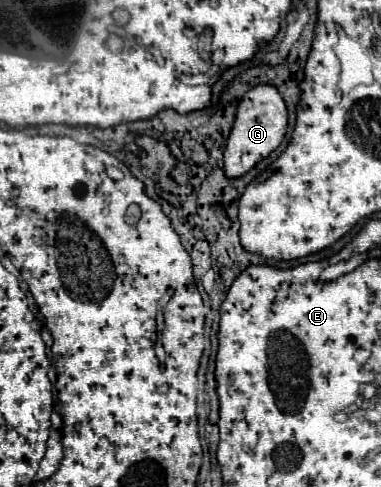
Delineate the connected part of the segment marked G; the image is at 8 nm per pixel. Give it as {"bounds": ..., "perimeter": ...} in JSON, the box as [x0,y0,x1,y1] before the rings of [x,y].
{"bounds":[223,84,287,178],"perimeter":[[[261,84],[261,86],[251,88],[243,96],[243,100],[239,102],[235,124],[229,134],[227,148],[223,152],[225,176],[239,178],[239,176],[247,174],[257,162],[267,158],[283,142],[285,132],[287,132],[287,108],[285,108],[283,96],[277,92],[277,88],[269,86],[269,84]]]}

